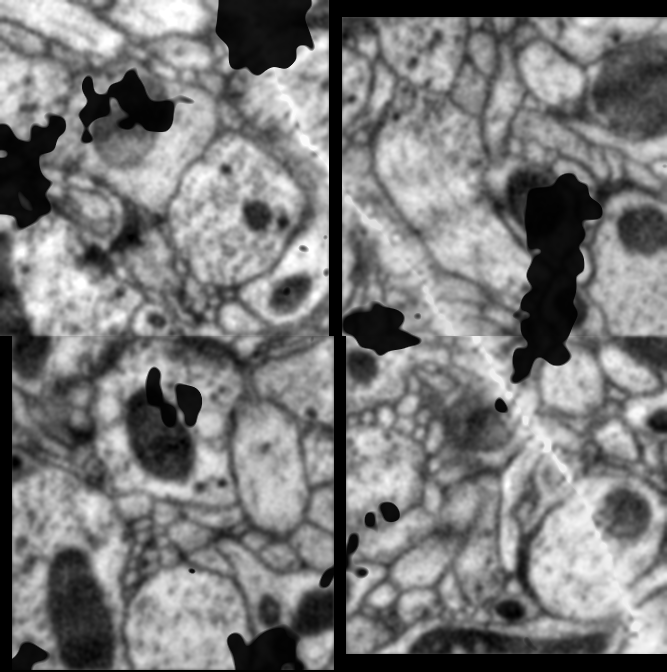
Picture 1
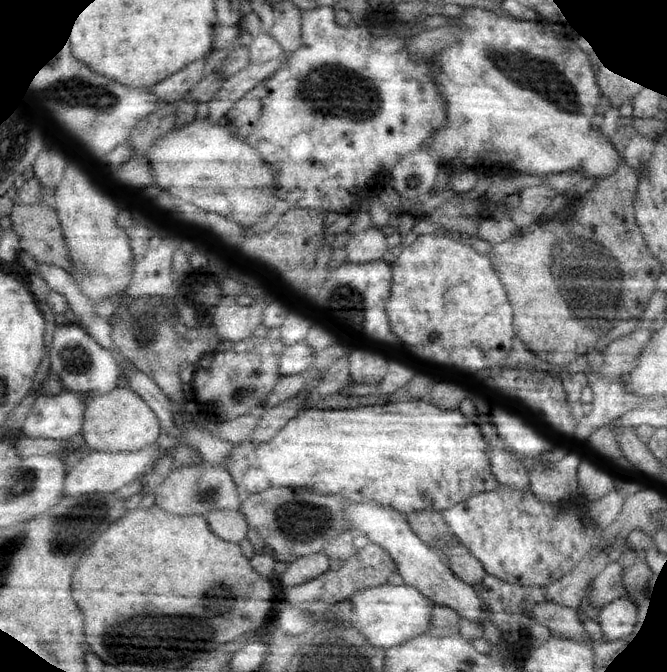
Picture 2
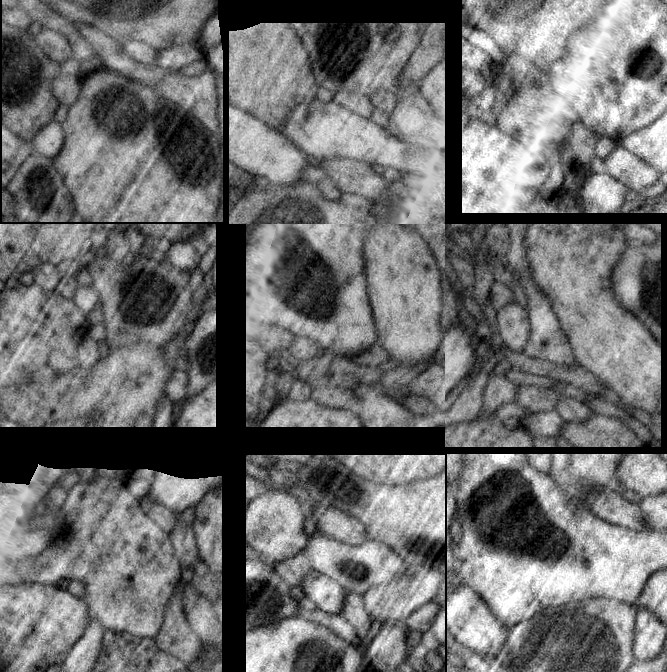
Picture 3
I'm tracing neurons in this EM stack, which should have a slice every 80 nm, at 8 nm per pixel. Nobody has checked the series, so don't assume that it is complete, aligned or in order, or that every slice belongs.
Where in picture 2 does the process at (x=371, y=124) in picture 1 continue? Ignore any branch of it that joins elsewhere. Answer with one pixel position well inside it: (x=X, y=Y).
(x=507, y=473)

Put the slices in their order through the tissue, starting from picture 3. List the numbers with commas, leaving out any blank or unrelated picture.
3, 1, 2

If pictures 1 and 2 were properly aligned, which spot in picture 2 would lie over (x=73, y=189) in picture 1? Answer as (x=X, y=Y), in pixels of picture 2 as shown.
(x=566, y=189)

